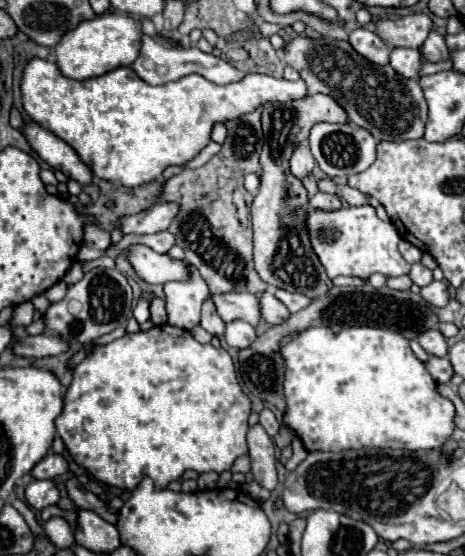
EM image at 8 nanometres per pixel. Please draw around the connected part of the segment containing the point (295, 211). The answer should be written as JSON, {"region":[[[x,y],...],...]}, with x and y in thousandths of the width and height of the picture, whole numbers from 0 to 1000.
{"region":[[[692,167],[658,171],[649,178],[619,182],[619,185],[568,189],[568,196],[563,196],[568,261],[563,261],[563,279],[559,279],[563,333],[559,333],[559,347],[546,354],[546,365],[542,365],[542,390],[546,390],[546,477],[551,477],[551,491],[559,495],[559,502],[568,509],[576,509],[585,516],[615,520],[615,523],[628,523],[628,527],[649,527],[662,538],[684,538],[684,534],[701,531],[714,520],[714,505],[705,502],[705,495],[701,495],[697,480],[688,477],[680,455],[671,455],[671,444],[667,444],[667,433],[662,433],[662,415],[658,415],[658,405],[654,405],[654,390],[667,379],[662,351],[658,351],[658,340],[654,340],[649,326],[628,318],[628,311],[619,304],[619,290],[624,290],[637,261],[658,254],[671,225],[680,225],[688,218],[748,221],[748,203],[710,171],[692,171]]]}

